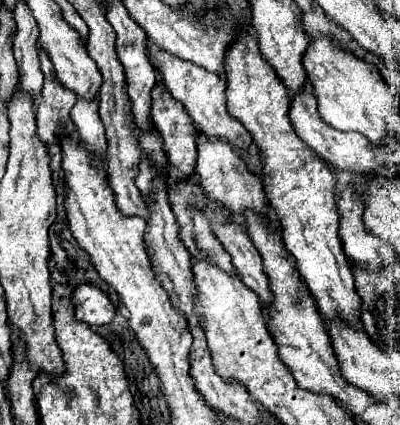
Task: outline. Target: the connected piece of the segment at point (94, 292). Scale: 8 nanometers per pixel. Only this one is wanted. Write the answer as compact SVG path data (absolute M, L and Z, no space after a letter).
M82 284L76 288L74 304L76 304L76 318L90 326L104 326L112 322L116 312L108 294L92 284Z

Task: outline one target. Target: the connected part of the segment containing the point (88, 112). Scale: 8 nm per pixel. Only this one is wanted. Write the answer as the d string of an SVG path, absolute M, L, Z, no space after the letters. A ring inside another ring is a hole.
M78 98L76 106L70 112L70 118L86 148L90 152L98 152L104 160L102 150L106 150L106 136L102 130L102 120L98 116L98 100L82 102L82 98Z

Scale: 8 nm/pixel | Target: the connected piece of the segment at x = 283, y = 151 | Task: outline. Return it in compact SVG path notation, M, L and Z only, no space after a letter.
M242 32L234 46L230 46L226 54L226 72L228 72L228 114L236 118L252 136L256 148L262 154L262 184L264 192L268 198L270 208L276 212L276 218L282 226L282 240L286 244L286 250L296 258L296 268L300 276L304 278L308 290L314 294L318 310L322 312L324 318L334 318L338 314L346 324L358 326L360 320L360 302L354 290L354 276L350 274L350 264L348 256L342 250L342 244L338 240L338 224L340 224L340 214L334 202L334 184L336 172L330 170L294 132L288 110L290 110L290 96L288 90L284 88L282 80L276 76L276 72L270 68L270 64L262 58L256 36L250 32Z

